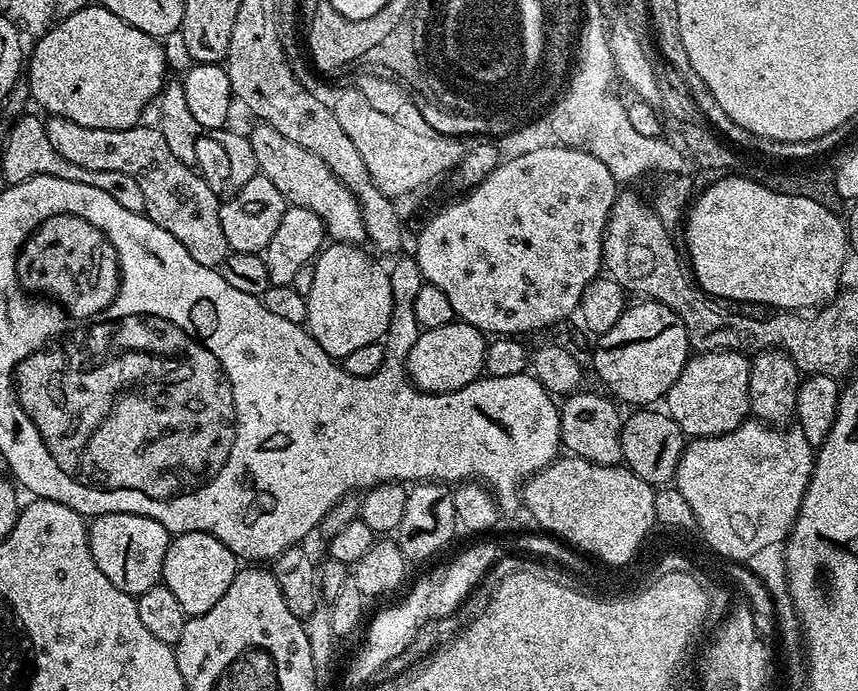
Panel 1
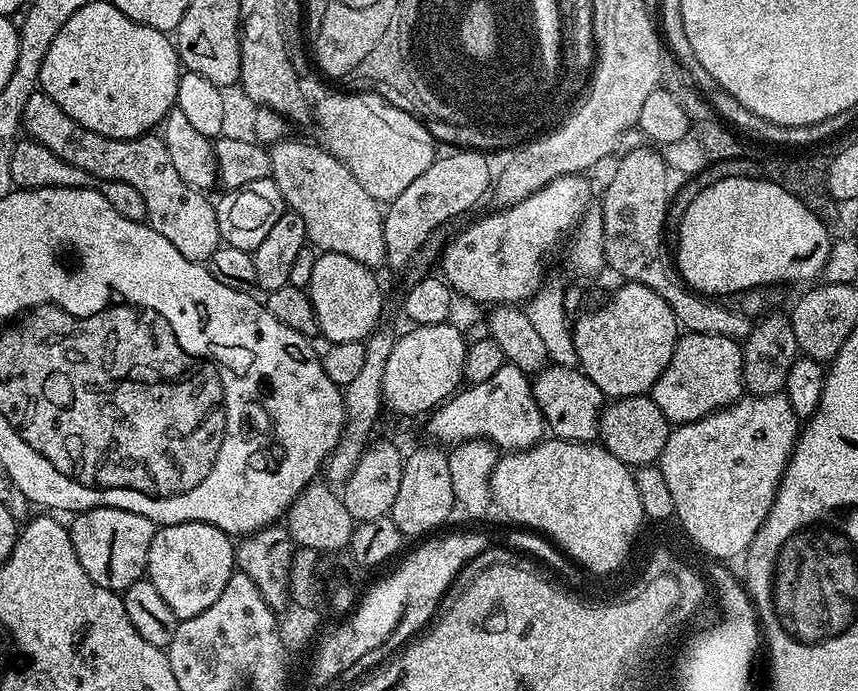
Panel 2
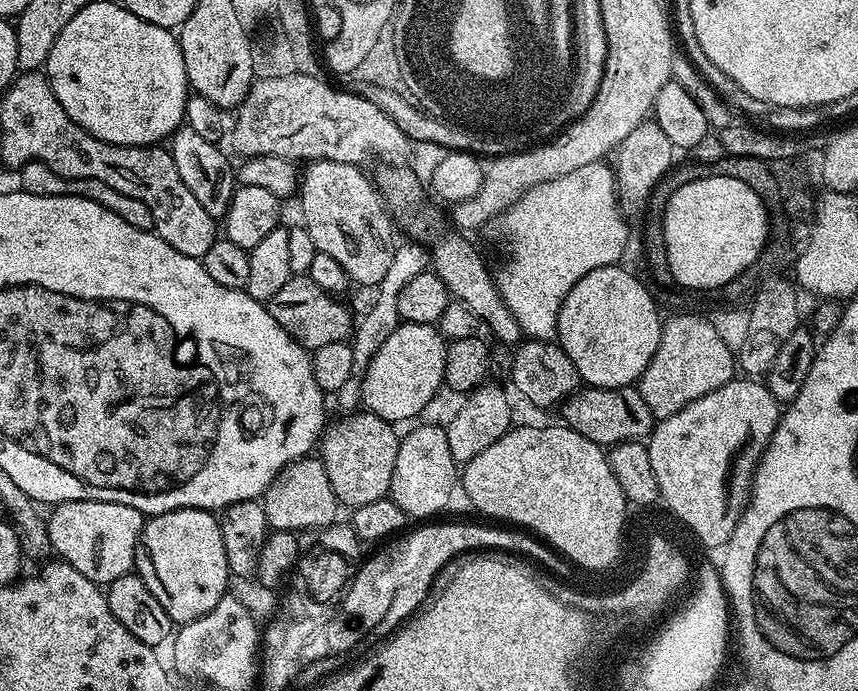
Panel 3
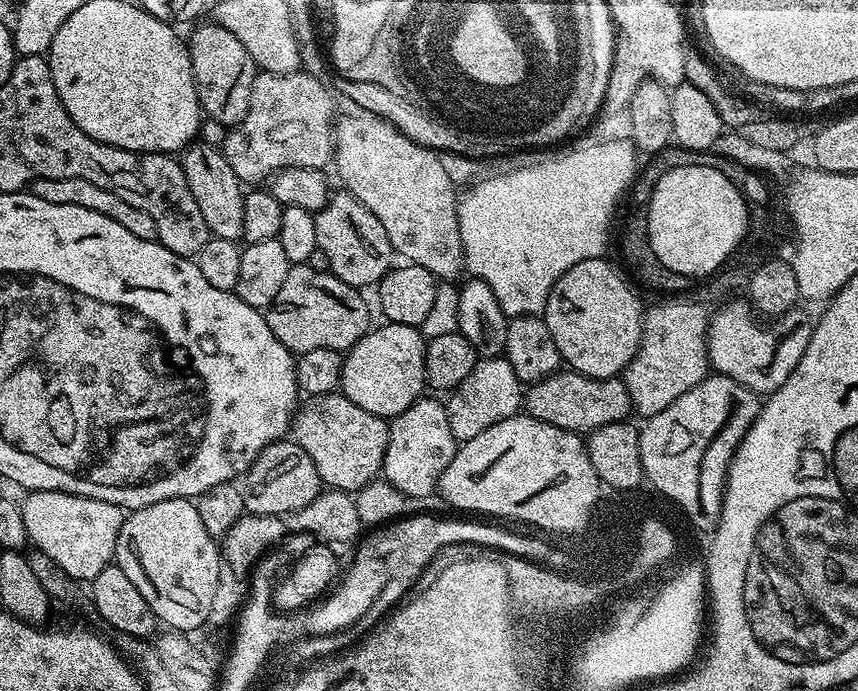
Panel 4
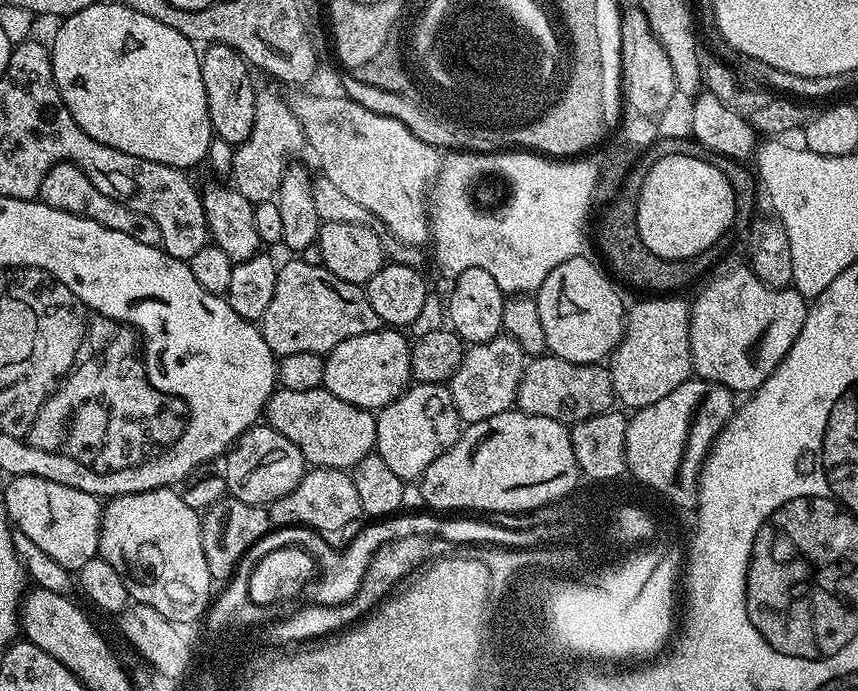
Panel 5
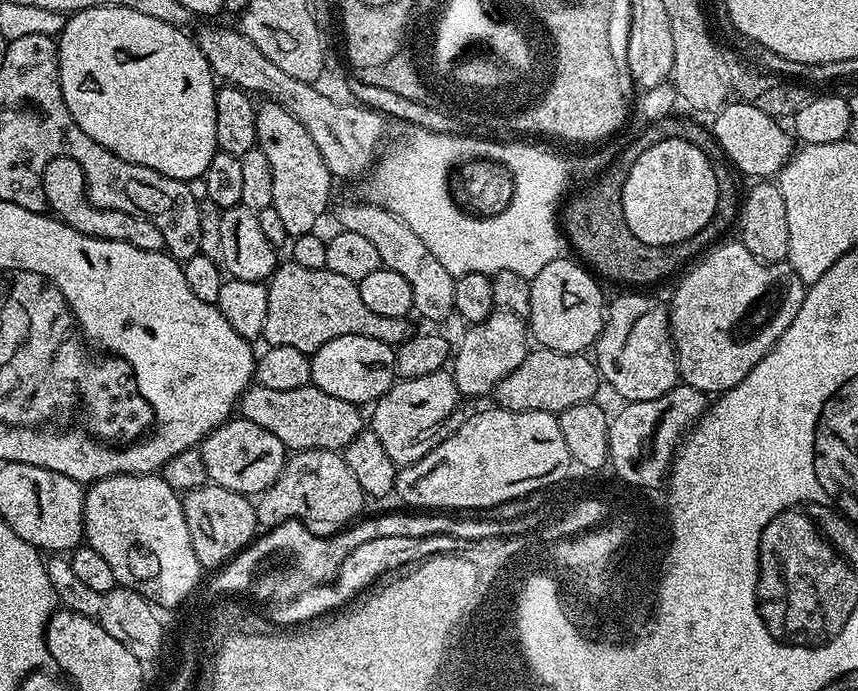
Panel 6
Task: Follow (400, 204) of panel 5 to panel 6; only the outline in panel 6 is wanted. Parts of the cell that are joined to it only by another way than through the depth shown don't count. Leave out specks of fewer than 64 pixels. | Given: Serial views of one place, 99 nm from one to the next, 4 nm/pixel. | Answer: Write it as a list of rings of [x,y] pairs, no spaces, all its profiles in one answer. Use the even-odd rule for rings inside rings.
[[[239,27],[204,28],[200,33],[195,33],[194,39],[207,58],[213,77],[219,78],[225,85],[242,88],[249,94],[258,92],[269,101],[290,110],[290,114],[294,114],[294,118],[306,126],[310,138],[314,138],[314,146],[318,146],[318,154],[322,154],[333,177],[352,180],[355,176],[363,177],[373,167],[381,151],[380,143],[384,140],[384,116],[356,102],[339,104],[326,93],[319,92],[315,83],[307,84],[298,78],[290,78],[290,74],[274,66],[274,62],[270,62],[270,58],[266,58],[266,54],[262,54],[254,42],[250,42],[250,38],[243,36]]]

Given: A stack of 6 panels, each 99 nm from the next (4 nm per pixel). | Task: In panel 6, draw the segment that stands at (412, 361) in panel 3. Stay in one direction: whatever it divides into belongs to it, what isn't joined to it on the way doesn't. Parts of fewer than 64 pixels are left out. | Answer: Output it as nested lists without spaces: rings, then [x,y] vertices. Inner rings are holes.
[[[350,334],[342,338],[330,338],[326,346],[311,353],[312,383],[311,387],[326,390],[334,398],[342,398],[342,402],[350,402],[357,406],[371,405],[385,396],[396,383],[396,349],[386,342],[378,342],[378,338],[362,338],[358,334]]]

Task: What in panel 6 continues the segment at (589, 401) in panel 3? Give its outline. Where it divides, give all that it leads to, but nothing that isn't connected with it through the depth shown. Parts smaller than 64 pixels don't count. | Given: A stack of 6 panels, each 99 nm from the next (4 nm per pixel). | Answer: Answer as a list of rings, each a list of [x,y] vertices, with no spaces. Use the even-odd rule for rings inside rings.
[[[533,347],[517,369],[506,374],[494,391],[495,403],[515,412],[550,412],[558,414],[575,404],[591,401],[596,387],[601,387],[600,373],[587,355]]]

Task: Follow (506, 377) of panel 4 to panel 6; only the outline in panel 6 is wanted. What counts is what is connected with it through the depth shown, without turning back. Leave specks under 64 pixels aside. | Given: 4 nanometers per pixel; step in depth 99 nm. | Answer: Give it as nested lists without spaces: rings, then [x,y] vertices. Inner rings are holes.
[[[494,310],[479,323],[469,325],[454,352],[451,373],[461,395],[482,396],[493,393],[498,382],[517,369],[530,351],[530,332],[523,317],[514,312]]]

